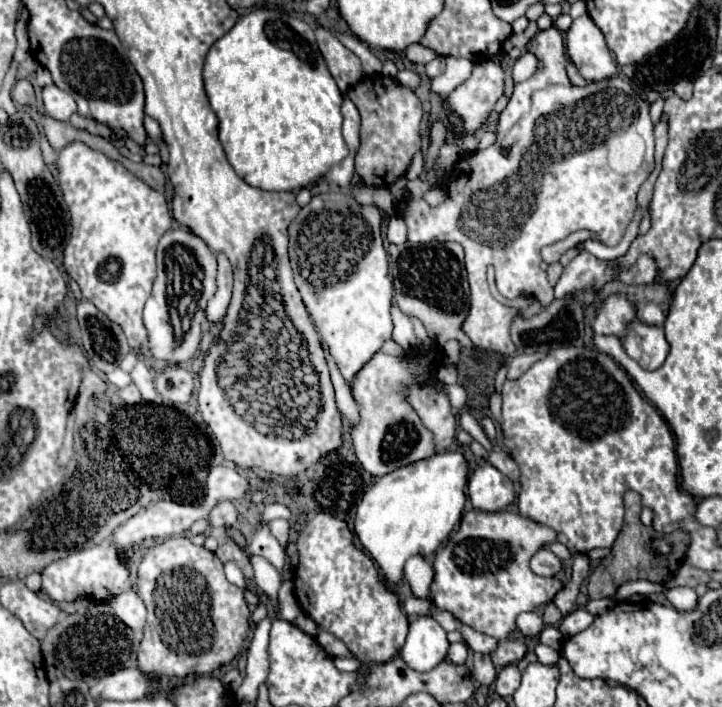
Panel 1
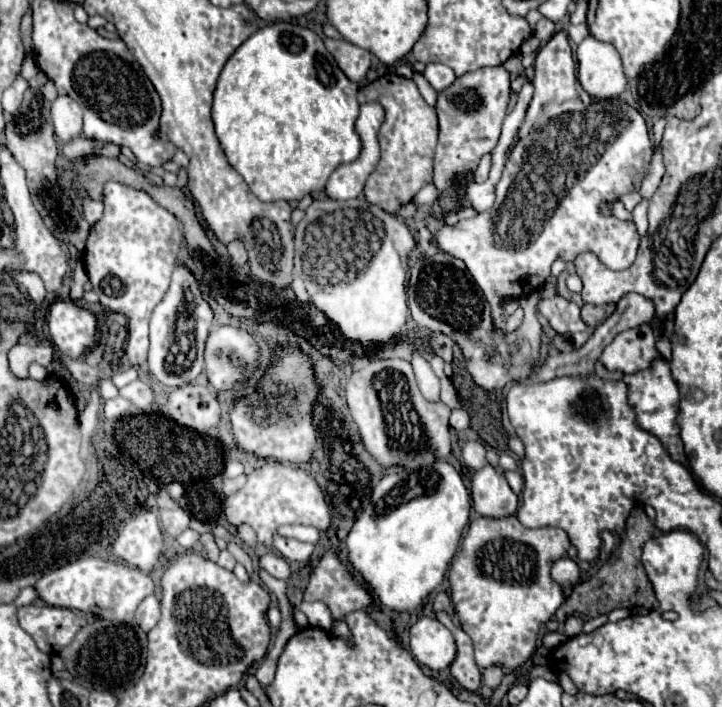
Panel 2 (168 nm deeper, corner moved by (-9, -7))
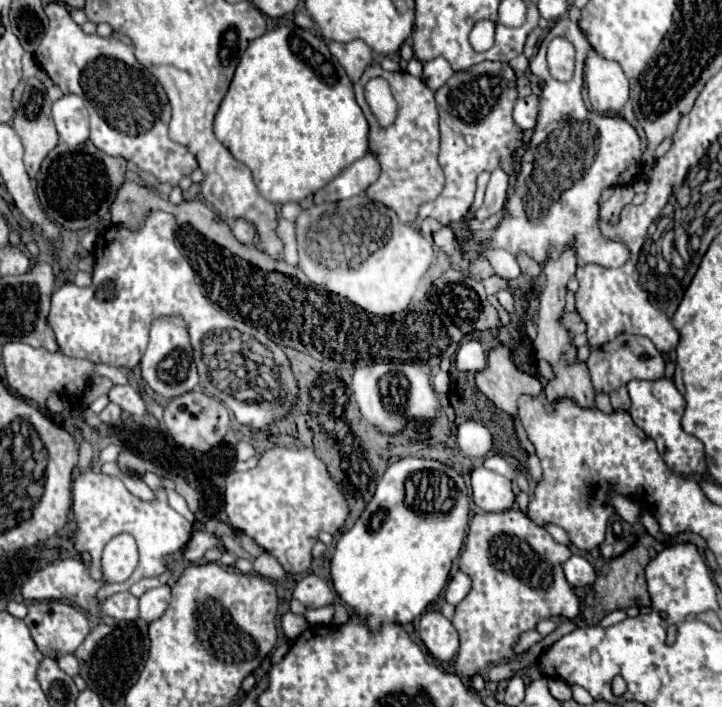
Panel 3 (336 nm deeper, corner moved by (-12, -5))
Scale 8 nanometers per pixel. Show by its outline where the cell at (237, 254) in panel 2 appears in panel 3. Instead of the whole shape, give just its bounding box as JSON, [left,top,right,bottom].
[232,220,256,244]

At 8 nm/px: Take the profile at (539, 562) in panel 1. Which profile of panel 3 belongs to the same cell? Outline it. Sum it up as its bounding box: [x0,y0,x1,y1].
[564,556,594,588]

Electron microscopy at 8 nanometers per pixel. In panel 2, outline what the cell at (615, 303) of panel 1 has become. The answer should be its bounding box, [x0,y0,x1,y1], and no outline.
[599,324,657,374]

